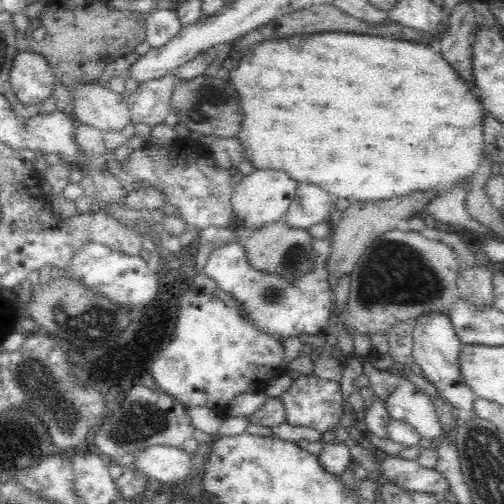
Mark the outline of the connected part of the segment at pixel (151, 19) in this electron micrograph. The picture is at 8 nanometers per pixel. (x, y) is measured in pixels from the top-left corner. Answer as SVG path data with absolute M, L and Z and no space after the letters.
M152 9L144 20L145 41L151 48L160 48L174 38L183 27L177 9Z

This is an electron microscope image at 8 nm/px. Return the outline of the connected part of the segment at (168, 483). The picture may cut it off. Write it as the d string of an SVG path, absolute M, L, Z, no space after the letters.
M165 444L139 448L132 467L140 475L158 480L164 487L172 487L176 482L192 474L191 454Z

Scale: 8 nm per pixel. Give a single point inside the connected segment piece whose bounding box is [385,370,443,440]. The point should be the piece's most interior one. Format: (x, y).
(406, 402)

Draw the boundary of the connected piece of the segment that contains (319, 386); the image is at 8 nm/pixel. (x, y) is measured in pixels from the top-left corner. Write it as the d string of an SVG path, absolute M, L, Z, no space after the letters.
M314 374L300 375L294 379L290 388L279 397L284 403L286 423L292 426L308 426L321 433L333 431L339 424L346 400L342 397L340 383L333 380L322 380Z

